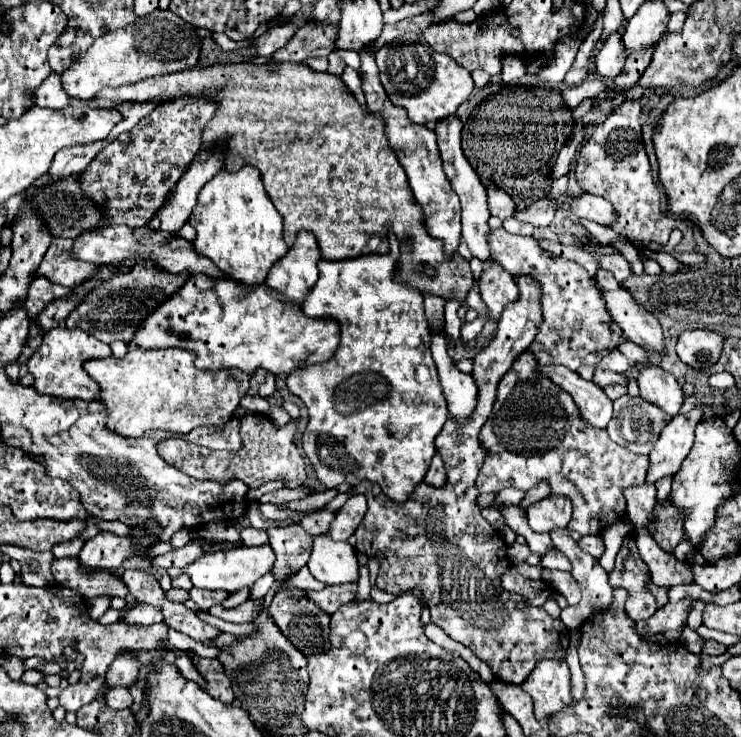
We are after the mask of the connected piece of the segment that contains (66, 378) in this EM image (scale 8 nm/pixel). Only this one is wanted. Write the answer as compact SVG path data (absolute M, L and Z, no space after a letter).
M57 326L53 330L47 330L43 336L43 344L39 350L33 352L33 356L27 360L27 368L33 374L33 388L39 394L47 396L59 396L63 400L97 400L97 382L83 370L83 362L89 358L105 358L111 356L109 344L103 344L93 334L87 334L81 328L65 328Z

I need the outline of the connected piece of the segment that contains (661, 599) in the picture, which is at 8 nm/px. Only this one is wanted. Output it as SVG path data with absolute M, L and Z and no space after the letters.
M649 582L647 588L649 588L649 592L655 596L655 600L657 600L657 608L661 608L661 606L667 604L667 592L669 592L667 586L655 586L653 582Z

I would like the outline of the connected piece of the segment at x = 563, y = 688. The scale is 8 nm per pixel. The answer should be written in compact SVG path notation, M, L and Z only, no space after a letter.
M545 658L537 662L533 674L521 686L533 698L539 720L571 704L571 674L565 660Z

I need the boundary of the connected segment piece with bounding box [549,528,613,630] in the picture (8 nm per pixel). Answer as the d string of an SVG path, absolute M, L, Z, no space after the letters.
M565 528L565 530L553 530L553 534L549 534L549 536L551 536L555 548L559 548L559 550L571 560L571 564L573 564L573 578L577 580L577 584L579 584L579 588L581 588L581 594L583 594L579 606L575 606L575 608L569 606L569 608L561 610L561 620L563 620L563 624L565 624L569 630L575 630L575 628L577 628L581 622L585 622L591 614L595 614L595 612L599 612L599 610L605 610L605 606L609 606L609 604L613 602L613 588L609 586L607 572L599 566L599 562L597 562L593 556L585 554L583 550L579 550L577 542L569 536L569 530L567 530L567 528Z

